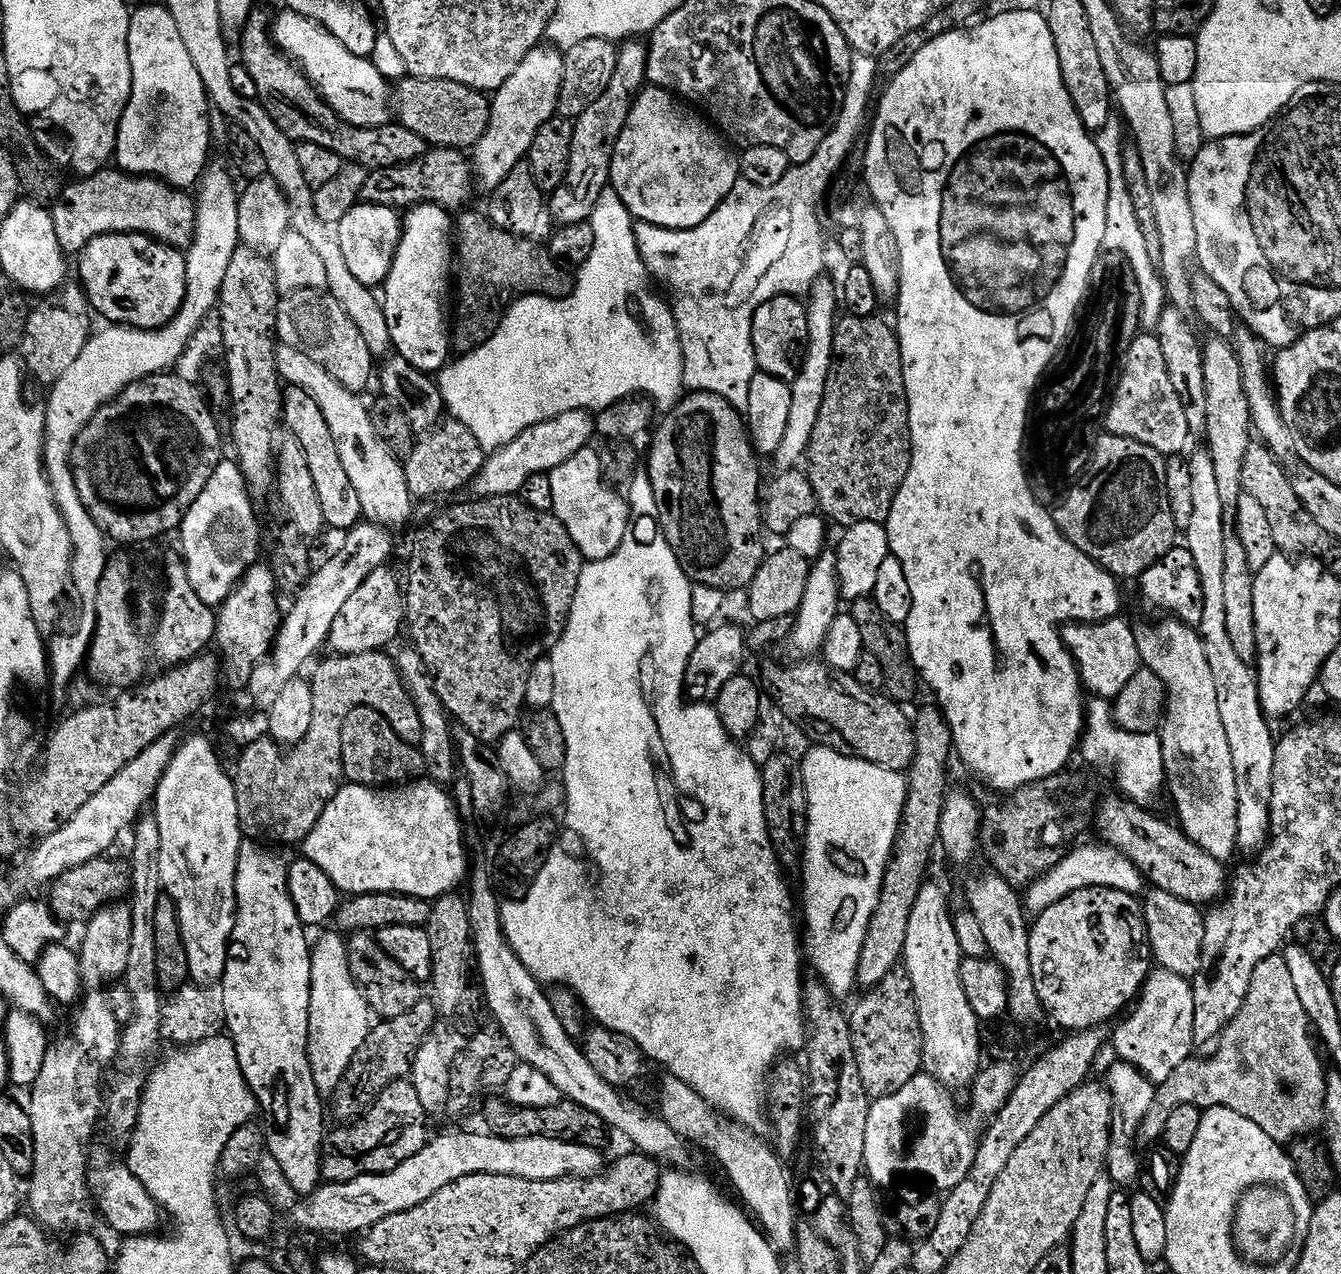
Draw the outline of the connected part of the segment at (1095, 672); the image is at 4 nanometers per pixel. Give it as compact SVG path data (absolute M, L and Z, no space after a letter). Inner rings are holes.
M1124 618L1105 620L1103 624L1069 624L1063 629L1064 647L1072 654L1085 689L1097 697L1115 698L1142 667L1136 632Z

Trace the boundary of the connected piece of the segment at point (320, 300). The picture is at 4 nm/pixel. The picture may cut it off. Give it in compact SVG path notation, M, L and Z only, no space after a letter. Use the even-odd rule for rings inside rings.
M293 291L279 301L276 310L276 335L290 348L295 348L323 368L326 368L339 384L360 394L372 376L375 357L368 351L361 331L338 307L334 295L325 291Z

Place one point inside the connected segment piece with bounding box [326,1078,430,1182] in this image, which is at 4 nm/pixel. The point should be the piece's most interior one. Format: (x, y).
(391, 1131)

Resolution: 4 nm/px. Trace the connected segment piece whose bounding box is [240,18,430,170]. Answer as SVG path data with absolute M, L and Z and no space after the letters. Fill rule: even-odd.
M253 19L251 23L243 29L244 41L241 42L240 48L244 51L243 67L247 68L256 83L259 99L262 101L267 115L276 119L276 124L295 142L307 142L310 144L321 144L327 148L332 148L345 161L353 164L361 164L362 167L369 170L377 168L393 168L399 164L409 164L412 160L419 160L425 152L429 151L430 145L427 140L414 134L403 126L385 126L379 128L355 128L348 123L343 123L339 116L324 103L319 92L313 88L312 83L307 76L300 71L299 67L285 53L276 47L270 39L270 32L264 29L262 21Z

